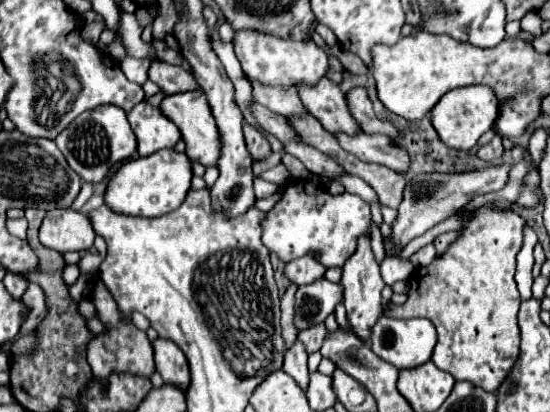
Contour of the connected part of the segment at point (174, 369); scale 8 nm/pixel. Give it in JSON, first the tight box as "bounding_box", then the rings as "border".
{"bounding_box":[153,337,191,393],"border":[[[159,337],[153,341],[153,349],[155,349],[155,365],[163,381],[187,393],[189,383],[191,383],[191,371],[189,371],[189,363],[183,351],[175,343],[163,341]]]}

